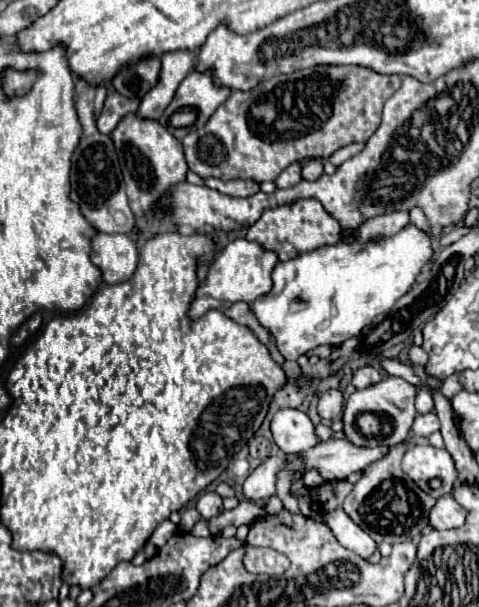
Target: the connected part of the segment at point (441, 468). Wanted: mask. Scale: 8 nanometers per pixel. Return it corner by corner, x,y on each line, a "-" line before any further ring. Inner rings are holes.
429,444
409,446
403,456
403,472
429,496
439,498
451,492
457,472
447,450
437,450

